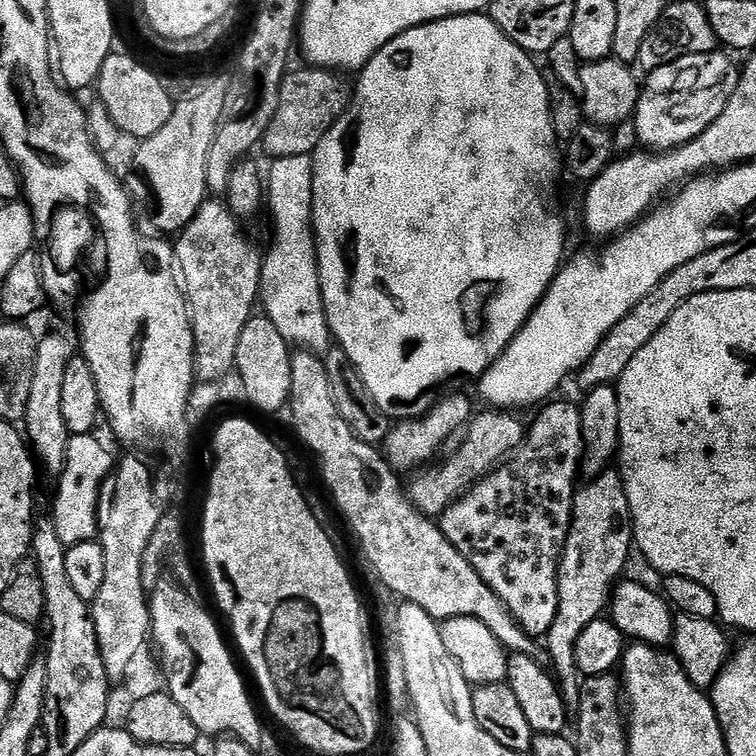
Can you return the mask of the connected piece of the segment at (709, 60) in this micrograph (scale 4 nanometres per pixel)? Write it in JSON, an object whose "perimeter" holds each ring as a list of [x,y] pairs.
{"perimeter":[[[724,50],[694,54],[647,73],[648,81],[643,81],[634,113],[640,144],[648,150],[677,148],[708,129],[726,110],[726,102],[730,102],[740,81],[741,69],[731,58]]]}

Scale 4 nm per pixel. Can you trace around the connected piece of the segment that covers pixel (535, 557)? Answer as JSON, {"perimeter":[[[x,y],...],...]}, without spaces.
{"perimeter":[[[560,399],[545,403],[537,411],[541,412],[527,429],[524,443],[509,459],[484,479],[477,480],[464,495],[457,496],[438,517],[446,538],[469,560],[486,586],[505,603],[517,623],[533,638],[547,637],[558,614],[558,566],[572,525],[572,497],[578,491],[576,472],[578,476],[584,459],[580,409],[575,403],[567,404]]]}

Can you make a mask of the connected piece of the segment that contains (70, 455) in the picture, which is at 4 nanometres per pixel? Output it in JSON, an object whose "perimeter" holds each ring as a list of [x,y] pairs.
{"perimeter":[[[69,435],[66,450],[66,466],[63,474],[58,478],[60,484],[56,488],[56,505],[52,508],[50,519],[58,530],[58,538],[62,538],[65,546],[78,542],[96,540],[96,511],[100,501],[100,488],[104,479],[112,472],[114,459],[108,453],[108,448],[95,435]]]}

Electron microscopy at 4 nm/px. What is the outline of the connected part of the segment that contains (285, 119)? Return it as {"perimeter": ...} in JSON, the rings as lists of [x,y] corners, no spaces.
{"perimeter":[[[303,66],[295,72],[289,70],[284,73],[284,80],[280,83],[280,101],[278,110],[274,110],[274,118],[270,118],[270,126],[266,126],[266,134],[262,141],[262,152],[268,158],[290,158],[291,156],[306,156],[316,151],[318,142],[334,126],[334,122],[347,110],[350,103],[350,88],[344,85],[339,71],[325,70],[315,66]]]}

